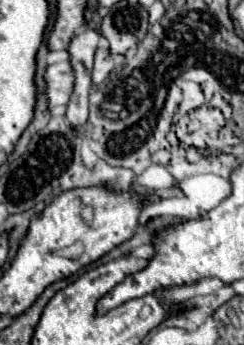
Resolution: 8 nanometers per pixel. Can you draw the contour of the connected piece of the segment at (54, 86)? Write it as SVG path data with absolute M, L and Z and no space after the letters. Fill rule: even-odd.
M69 62L51 64L51 66L47 66L45 80L47 80L49 108L55 108L59 104L67 104L71 98L71 92L73 92L73 84L75 84L73 66Z

